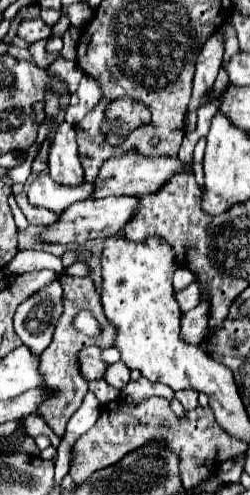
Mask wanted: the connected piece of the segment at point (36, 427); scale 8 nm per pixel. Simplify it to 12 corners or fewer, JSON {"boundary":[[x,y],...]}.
{"boundary":[[35,413],[22,424],[31,437],[44,434],[53,447],[61,439]]}

